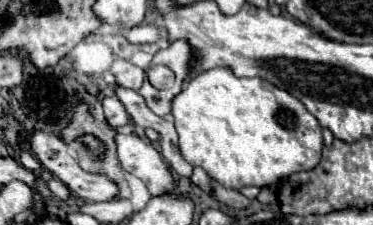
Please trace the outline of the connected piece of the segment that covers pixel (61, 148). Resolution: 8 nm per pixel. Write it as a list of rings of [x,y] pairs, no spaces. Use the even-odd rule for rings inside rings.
[[[35,132],[31,136],[31,148],[37,154],[37,160],[43,164],[43,168],[47,168],[53,176],[57,176],[81,200],[85,200],[85,202],[103,202],[103,200],[113,200],[119,194],[119,186],[113,180],[109,180],[107,176],[85,172],[77,164],[77,160],[67,152],[67,146],[65,146],[65,142],[61,138],[45,136],[43,132]]]

